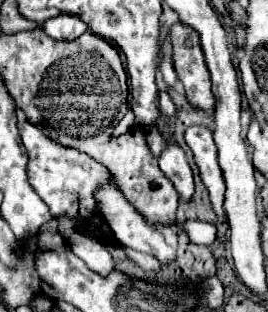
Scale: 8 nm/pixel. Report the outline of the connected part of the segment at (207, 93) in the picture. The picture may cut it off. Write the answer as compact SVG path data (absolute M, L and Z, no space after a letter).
M180 21L170 27L170 35L174 45L174 69L186 89L186 99L194 107L212 113L214 95L210 89L210 73L204 63L198 35L192 27Z

